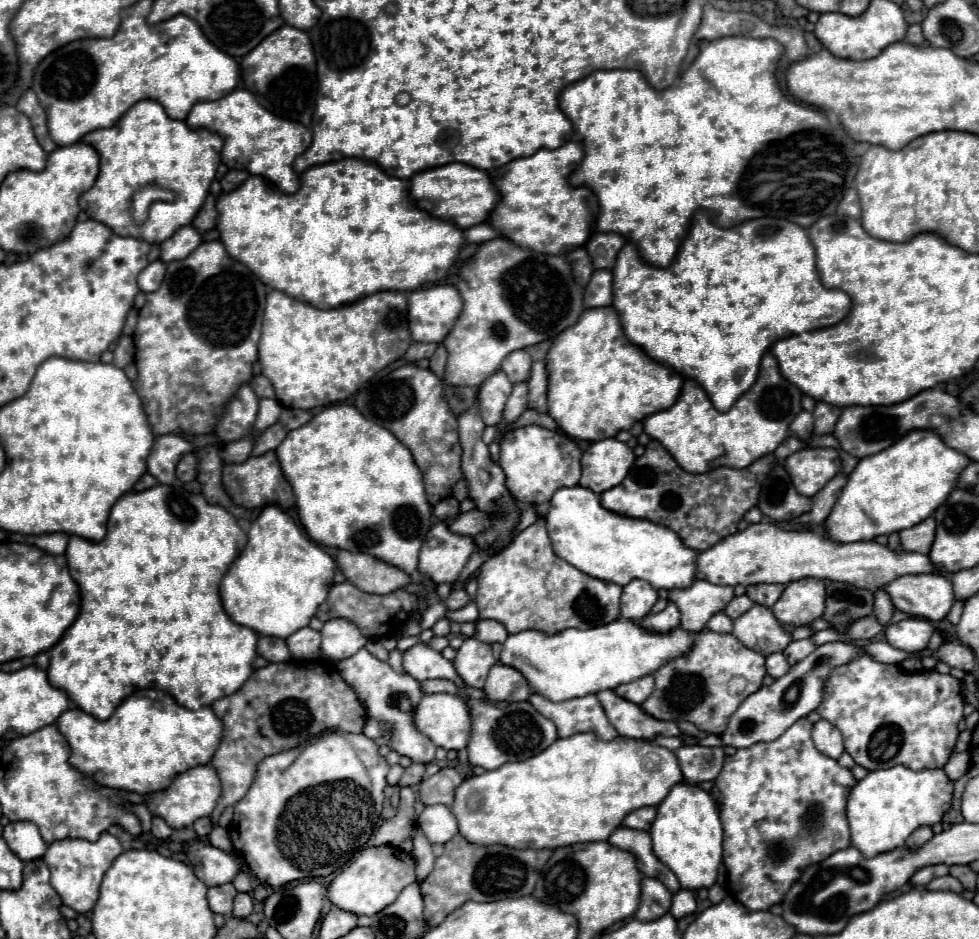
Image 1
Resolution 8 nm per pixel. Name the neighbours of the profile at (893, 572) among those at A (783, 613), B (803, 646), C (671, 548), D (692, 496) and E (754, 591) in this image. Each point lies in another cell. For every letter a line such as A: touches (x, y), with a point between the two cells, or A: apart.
A: touches (804, 577)
B: apart
C: touches (696, 566)
D: touches (718, 541)
E: touches (767, 583)

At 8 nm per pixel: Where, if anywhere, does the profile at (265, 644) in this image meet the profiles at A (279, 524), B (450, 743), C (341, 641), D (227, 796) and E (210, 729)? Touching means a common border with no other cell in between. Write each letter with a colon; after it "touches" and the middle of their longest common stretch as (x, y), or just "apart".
A: touches (272, 635)
B: apart
C: apart
D: touches (280, 661)
E: apart

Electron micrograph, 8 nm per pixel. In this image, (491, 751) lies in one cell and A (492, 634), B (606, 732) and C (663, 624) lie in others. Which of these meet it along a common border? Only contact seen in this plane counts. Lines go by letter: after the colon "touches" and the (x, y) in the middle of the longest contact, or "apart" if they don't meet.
A: apart
B: touches (546, 716)
C: apart

